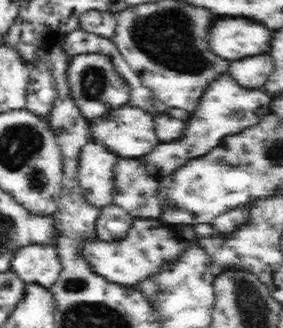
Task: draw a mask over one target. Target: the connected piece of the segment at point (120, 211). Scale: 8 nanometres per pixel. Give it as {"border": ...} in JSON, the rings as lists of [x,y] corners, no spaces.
{"border":[[[113,204],[103,207],[97,222],[98,240],[107,243],[123,241],[130,234],[135,220],[121,206]]]}

